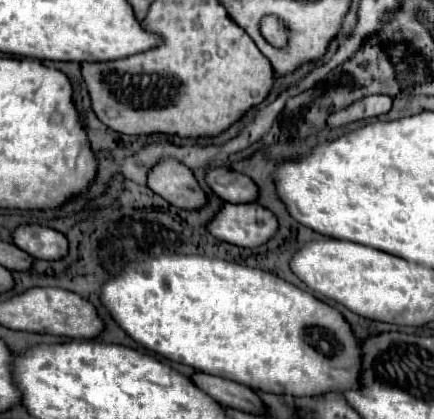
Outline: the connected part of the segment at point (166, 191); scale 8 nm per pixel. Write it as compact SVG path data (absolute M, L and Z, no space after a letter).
M173 157L159 159L149 167L147 187L181 209L195 209L205 203L205 193L197 185L191 169Z

